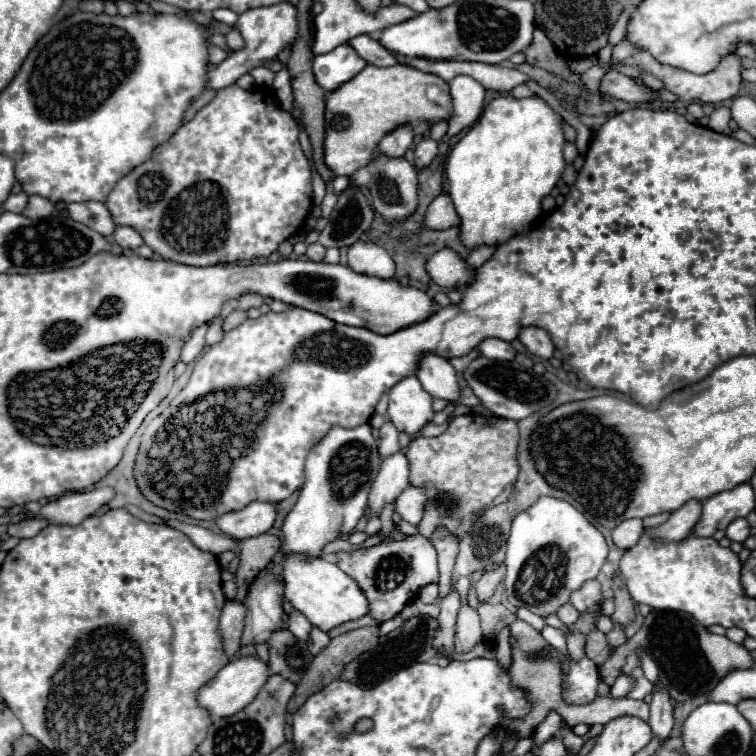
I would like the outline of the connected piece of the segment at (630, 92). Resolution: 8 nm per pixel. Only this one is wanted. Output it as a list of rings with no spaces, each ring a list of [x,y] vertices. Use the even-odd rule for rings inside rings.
[[[609,70],[601,82],[599,82],[599,92],[619,98],[619,100],[627,100],[627,102],[651,102],[655,100],[653,92],[649,92],[643,86],[637,86],[633,78],[619,74],[615,70]]]

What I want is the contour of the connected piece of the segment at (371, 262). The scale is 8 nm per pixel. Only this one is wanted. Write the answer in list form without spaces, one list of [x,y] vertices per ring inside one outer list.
[[[357,240],[347,248],[347,264],[351,270],[367,276],[377,278],[393,278],[395,276],[395,262],[391,256],[375,242]]]

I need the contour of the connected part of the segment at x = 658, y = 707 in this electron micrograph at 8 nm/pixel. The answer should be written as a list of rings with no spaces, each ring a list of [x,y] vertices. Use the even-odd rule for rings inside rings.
[[[665,688],[653,694],[651,700],[651,716],[647,720],[651,726],[651,734],[659,740],[665,740],[673,728],[673,704]]]

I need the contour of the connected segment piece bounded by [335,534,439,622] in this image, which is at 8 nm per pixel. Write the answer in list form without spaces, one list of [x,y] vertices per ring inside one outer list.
[[[409,536],[401,542],[379,542],[369,548],[359,548],[353,552],[337,552],[337,566],[351,576],[363,590],[369,602],[369,616],[377,622],[391,620],[411,602],[419,590],[431,582],[439,580],[437,554],[425,536]]]

